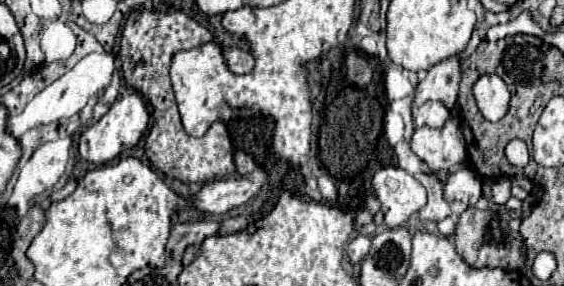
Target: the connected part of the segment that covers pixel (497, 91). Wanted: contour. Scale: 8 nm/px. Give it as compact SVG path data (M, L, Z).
M482 75L472 89L476 105L484 119L500 121L508 113L510 93L500 75Z

